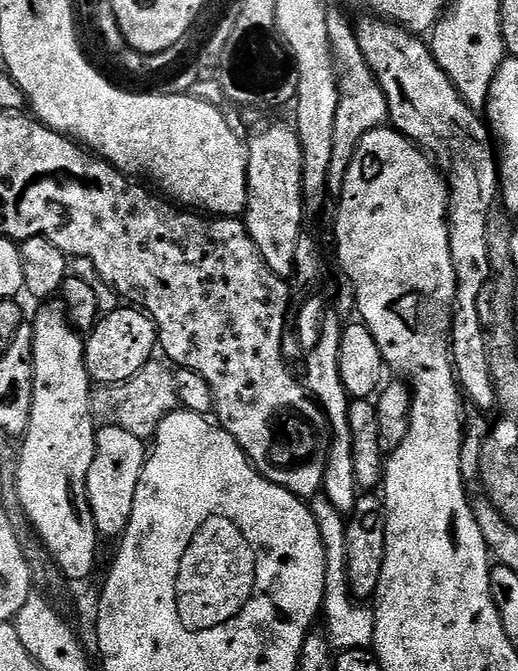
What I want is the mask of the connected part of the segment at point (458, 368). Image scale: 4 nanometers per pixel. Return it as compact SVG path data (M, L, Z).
M367 18L359 25L355 25L354 31L358 40L358 46L362 50L362 54L366 58L366 62L370 66L370 70L376 76L378 86L382 86L382 94L386 94L386 102L388 103L388 118L391 127L401 132L408 140L413 140L418 147L423 150L429 157L435 158L434 163L441 173L446 177L448 185L448 237L450 238L450 258L454 262L454 274L456 275L456 306L452 310L452 334L450 337L450 359L453 369L456 373L456 379L460 385L460 391L473 404L473 409L484 410L480 408L496 407L496 395L494 394L494 382L490 378L490 362L486 358L486 334L482 330L482 318L478 318L478 294L482 294L482 286L486 286L486 282L490 278L490 246L486 242L486 222L488 216L492 213L493 208L498 204L498 156L494 151L494 140L488 130L488 125L483 119L478 117L477 109L470 107L461 97L460 92L450 82L450 78L438 66L438 62L434 58L431 47L427 43L424 44L419 35L408 32L405 28L401 28L398 24L393 24L391 20L381 20L379 18Z

